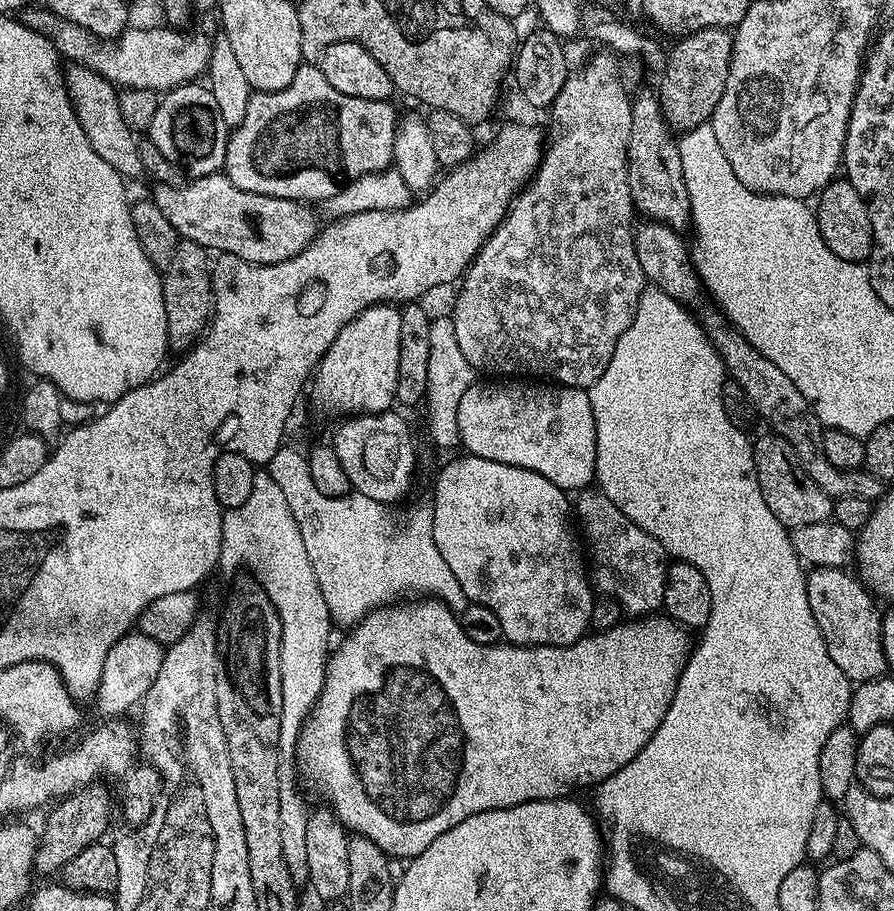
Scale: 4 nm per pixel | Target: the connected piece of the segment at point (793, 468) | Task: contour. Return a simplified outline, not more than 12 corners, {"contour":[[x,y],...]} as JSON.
{"contour":[[790,442],[752,445],[756,485],[791,530],[833,519],[833,497]]}

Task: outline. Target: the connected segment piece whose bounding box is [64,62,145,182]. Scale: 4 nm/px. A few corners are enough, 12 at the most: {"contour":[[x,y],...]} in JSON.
{"contour":[[73,62],[64,81],[80,131],[125,181],[143,177],[120,92]]}

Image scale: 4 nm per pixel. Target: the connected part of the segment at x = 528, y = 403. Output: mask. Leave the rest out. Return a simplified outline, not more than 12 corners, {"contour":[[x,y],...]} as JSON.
{"contour":[[474,382],[471,455],[576,494],[596,479],[587,391]]}

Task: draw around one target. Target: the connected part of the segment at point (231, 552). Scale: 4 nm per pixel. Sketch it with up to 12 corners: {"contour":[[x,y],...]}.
{"contour":[[267,471],[224,512],[219,571],[249,568],[280,619],[282,854],[308,884],[288,765],[324,689],[334,621]]}

